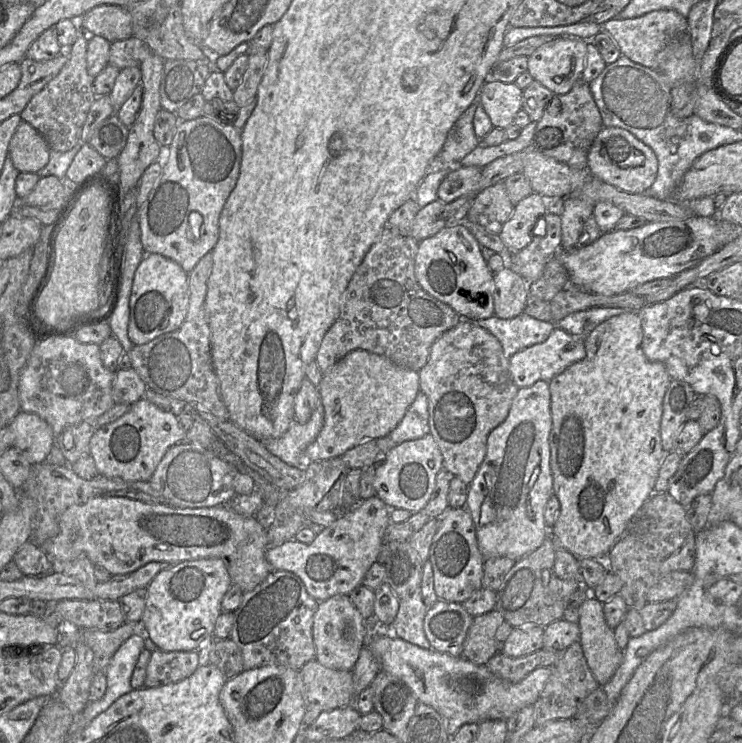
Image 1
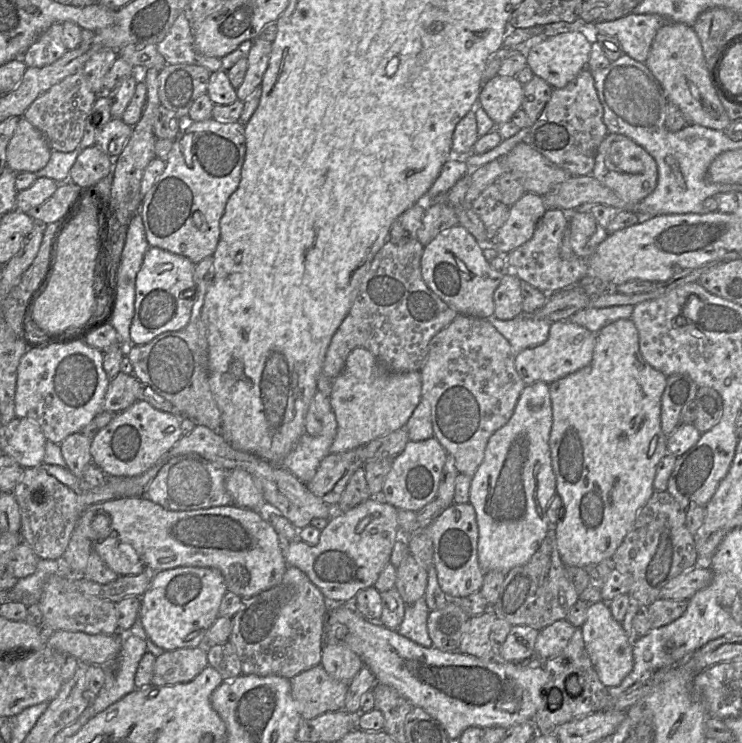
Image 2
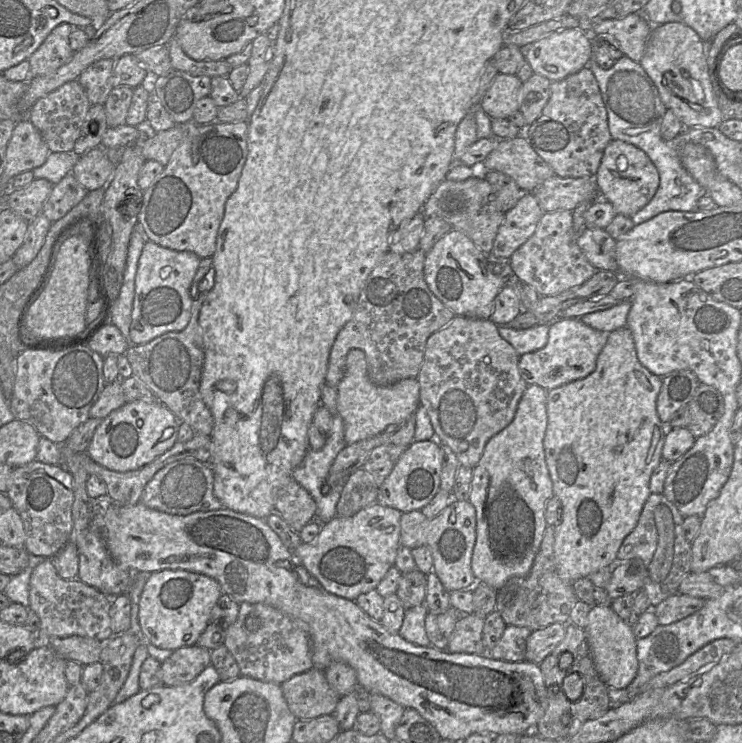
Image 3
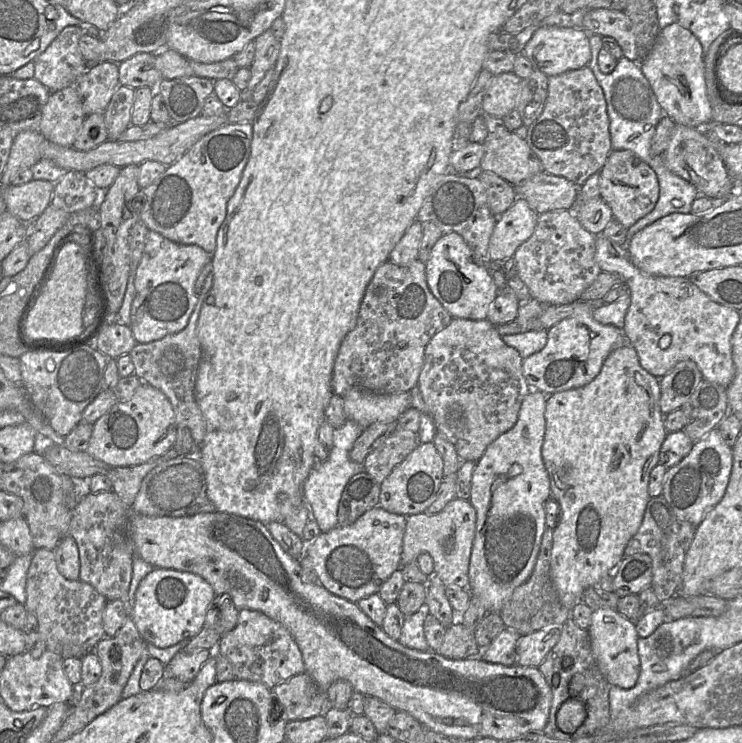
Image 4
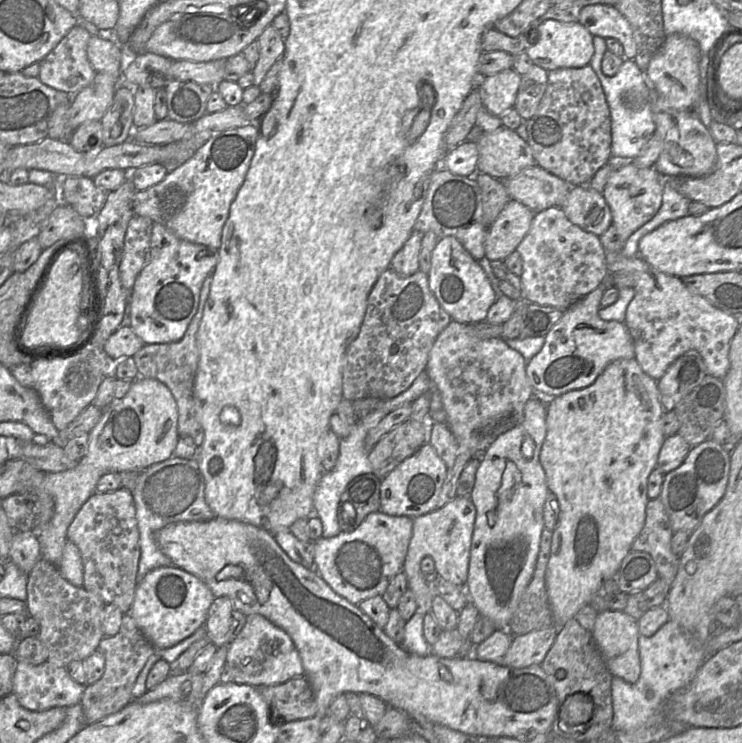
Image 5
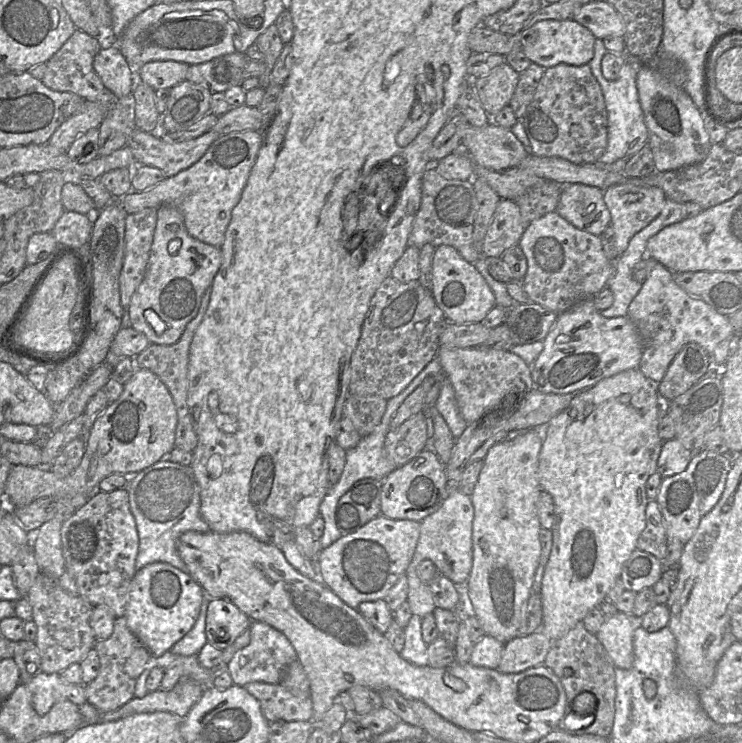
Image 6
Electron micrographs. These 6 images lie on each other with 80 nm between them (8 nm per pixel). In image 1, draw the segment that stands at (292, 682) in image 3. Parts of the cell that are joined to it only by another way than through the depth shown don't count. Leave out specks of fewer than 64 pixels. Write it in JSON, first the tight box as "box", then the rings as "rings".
{"box":[299,659,353,726],"rings":[[[314,659],[299,673],[306,708],[303,726],[312,725],[322,712],[353,705],[352,671],[330,669]]]}

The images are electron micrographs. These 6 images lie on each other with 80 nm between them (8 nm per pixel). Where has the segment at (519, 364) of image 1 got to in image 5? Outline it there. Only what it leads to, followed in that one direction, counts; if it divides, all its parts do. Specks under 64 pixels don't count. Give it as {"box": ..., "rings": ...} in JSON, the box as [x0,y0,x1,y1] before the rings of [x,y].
{"box":[526,286,635,397],"rings":[[[599,286],[565,309],[561,319],[545,336],[541,351],[527,361],[526,374],[535,395],[556,397],[583,389],[591,385],[612,361],[635,358],[633,339],[625,323],[605,321],[598,315],[606,288]]]}

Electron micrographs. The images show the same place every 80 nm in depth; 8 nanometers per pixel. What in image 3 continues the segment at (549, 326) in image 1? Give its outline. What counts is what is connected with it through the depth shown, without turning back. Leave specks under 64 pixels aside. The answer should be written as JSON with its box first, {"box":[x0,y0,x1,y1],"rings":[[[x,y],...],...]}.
{"box":[498,324,549,356],"rings":[[[541,324],[526,329],[498,325],[500,336],[509,342],[521,356],[543,348],[548,341],[549,325]]]}

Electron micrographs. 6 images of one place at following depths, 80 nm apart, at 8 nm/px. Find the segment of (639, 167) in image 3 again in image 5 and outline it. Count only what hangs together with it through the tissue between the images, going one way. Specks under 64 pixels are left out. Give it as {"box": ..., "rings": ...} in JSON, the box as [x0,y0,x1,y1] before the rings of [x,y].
{"box":[602,161,663,243],"rings":[[[629,161],[609,175],[602,194],[610,207],[612,224],[624,243],[656,215],[662,203],[662,193],[663,178],[654,167],[638,168]]]}

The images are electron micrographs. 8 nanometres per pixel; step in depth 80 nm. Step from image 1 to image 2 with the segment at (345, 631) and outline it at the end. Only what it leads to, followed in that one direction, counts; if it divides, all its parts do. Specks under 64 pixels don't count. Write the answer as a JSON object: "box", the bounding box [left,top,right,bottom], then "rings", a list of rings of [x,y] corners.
{"box":[320,640,364,684],"rings":[[[343,640],[338,644],[324,643],[320,665],[332,678],[348,684],[364,666],[361,658]]]}

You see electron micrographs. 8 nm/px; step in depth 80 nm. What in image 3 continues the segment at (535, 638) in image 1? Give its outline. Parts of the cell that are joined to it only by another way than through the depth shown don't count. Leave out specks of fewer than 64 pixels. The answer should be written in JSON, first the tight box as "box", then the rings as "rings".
{"box":[484,625,532,662],"rings":[[[507,625],[498,643],[484,654],[494,660],[521,662],[525,660],[526,640],[532,631],[526,627]]]}

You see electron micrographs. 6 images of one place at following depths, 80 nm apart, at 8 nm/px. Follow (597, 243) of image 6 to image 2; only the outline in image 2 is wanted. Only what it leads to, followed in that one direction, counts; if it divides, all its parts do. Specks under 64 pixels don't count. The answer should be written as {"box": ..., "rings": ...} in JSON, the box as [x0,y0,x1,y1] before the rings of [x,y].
{"box":[506,208,589,294],"rings":[[[548,208],[538,222],[532,238],[507,255],[506,268],[521,281],[527,282],[545,294],[575,286],[589,275],[587,260],[574,255],[569,259],[560,256],[560,246],[565,229],[569,224],[569,213],[562,209]]]}

